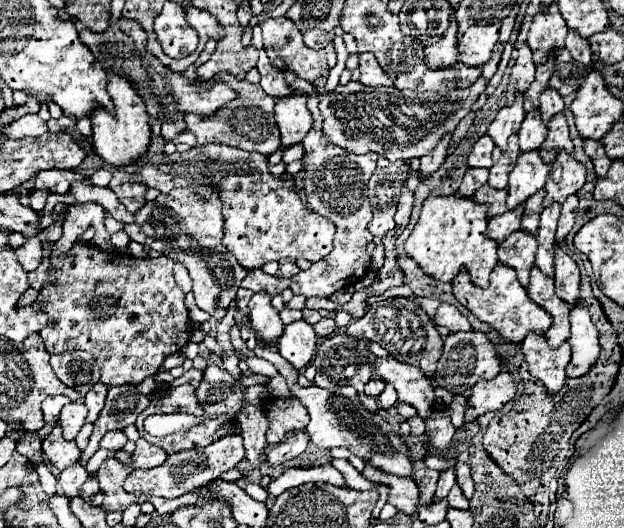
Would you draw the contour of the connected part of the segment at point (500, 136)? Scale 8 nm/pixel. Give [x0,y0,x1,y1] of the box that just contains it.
[487,95,525,149]

